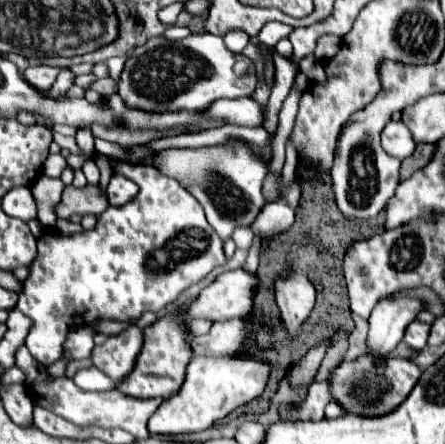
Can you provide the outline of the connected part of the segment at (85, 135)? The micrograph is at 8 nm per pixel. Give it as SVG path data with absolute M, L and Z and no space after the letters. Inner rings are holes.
M80 129L78 133L76 133L76 143L78 143L78 147L80 147L80 155L84 157L84 159L94 159L94 137L92 137L92 131L90 129Z

